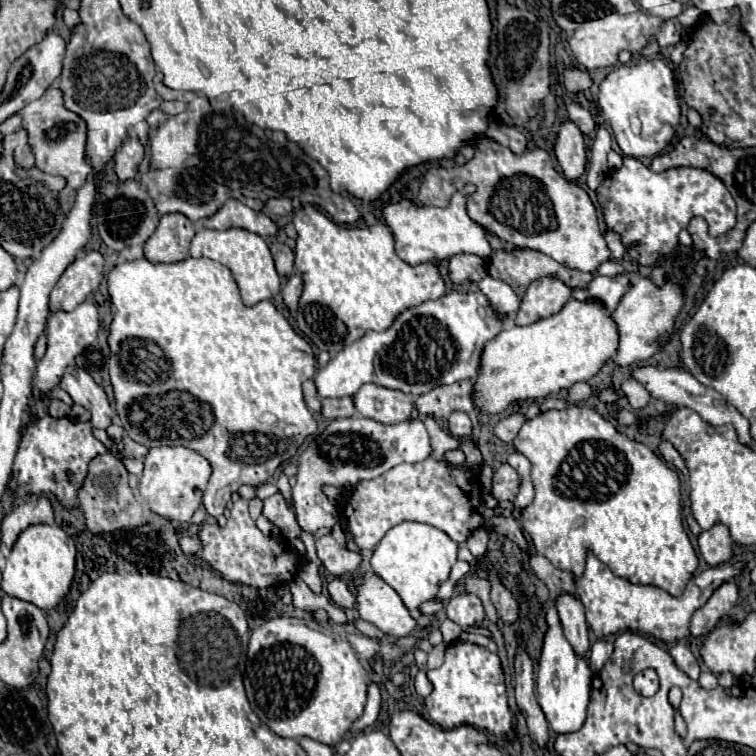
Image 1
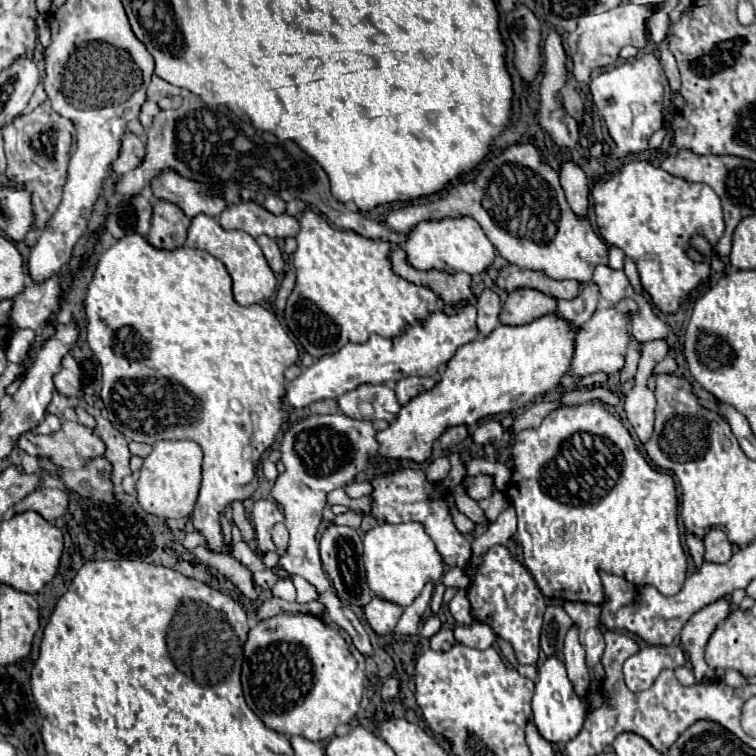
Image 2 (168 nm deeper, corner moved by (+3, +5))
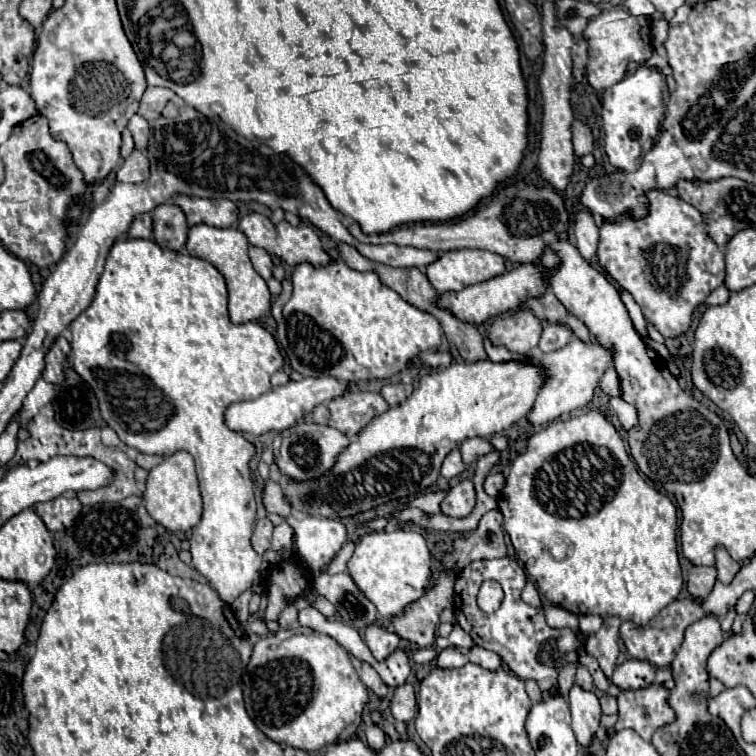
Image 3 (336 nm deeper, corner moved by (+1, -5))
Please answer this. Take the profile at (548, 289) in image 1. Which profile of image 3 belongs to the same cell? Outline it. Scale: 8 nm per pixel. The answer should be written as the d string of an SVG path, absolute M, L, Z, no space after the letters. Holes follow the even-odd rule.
M519 309L493 321L489 339L505 345L511 353L529 353L537 347L543 333L543 321L533 315L531 309Z

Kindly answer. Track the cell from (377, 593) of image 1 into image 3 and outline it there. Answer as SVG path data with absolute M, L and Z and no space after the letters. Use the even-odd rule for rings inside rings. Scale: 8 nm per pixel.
M369 625L365 631L365 643L375 659L385 659L395 647L401 645L401 637L381 625Z

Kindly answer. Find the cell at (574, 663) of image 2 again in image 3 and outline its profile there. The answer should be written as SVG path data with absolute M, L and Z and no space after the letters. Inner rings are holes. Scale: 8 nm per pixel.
M573 685L569 691L569 707L573 715L573 731L579 743L583 747L589 747L595 731L599 729L599 717L601 717L599 697L591 691L581 689L579 685Z

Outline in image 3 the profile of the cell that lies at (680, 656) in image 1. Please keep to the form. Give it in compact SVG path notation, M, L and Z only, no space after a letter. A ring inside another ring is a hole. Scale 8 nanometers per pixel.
M627 659L623 665L615 667L611 681L621 689L645 689L655 681L655 673L657 667L649 661Z

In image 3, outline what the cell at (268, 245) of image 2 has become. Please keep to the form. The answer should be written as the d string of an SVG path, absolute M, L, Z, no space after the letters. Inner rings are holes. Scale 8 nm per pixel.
M249 247L249 257L251 257L251 263L253 263L255 271L263 279L271 279L273 277L273 261L271 261L271 255L265 249Z

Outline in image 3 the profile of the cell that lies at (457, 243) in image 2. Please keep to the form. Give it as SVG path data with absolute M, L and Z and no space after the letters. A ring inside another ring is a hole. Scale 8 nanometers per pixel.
M455 249L455 251L441 251L439 259L429 263L425 267L425 275L431 281L431 285L439 293L447 291L461 291L467 285L475 285L487 279L493 279L495 275L501 275L505 271L505 259L497 253L485 251L485 249Z

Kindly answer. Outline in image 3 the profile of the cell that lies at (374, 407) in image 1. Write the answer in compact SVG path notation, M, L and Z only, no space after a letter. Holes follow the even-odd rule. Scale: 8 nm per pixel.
M351 391L345 397L329 401L327 407L331 411L329 425L343 431L349 439L355 439L373 417L389 409L383 395L371 391Z

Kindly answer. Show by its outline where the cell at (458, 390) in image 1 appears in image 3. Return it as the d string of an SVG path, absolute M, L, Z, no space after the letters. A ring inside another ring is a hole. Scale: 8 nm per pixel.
M389 383L389 385L385 385L383 389L381 389L381 395L385 397L385 401L389 403L389 405L393 405L393 403L397 403L397 405L401 405L409 395L413 393L413 385L411 383Z

